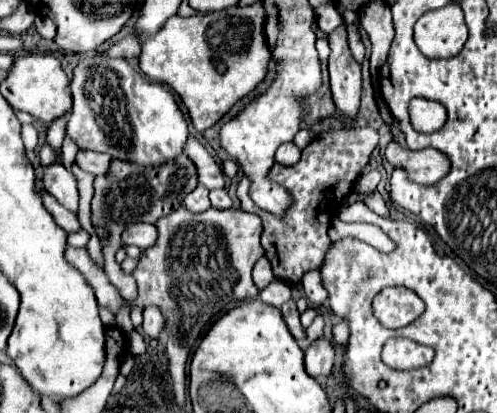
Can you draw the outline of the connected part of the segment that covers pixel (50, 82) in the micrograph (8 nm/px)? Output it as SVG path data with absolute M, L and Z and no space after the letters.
M45 53L21 55L15 59L13 69L9 71L9 77L3 81L3 97L11 103L13 109L27 111L37 121L43 121L49 125L61 115L69 115L69 107L73 105L69 85L71 81L55 57Z

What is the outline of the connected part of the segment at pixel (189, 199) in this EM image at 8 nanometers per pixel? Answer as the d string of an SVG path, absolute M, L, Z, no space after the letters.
M199 183L199 185L185 197L183 205L185 205L189 211L195 211L195 213L205 211L205 209L211 207L207 195L209 195L209 189L207 189L207 187L201 187L201 183Z

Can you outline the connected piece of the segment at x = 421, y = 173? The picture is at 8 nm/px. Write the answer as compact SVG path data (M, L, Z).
M393 139L385 149L385 157L393 167L405 167L409 179L421 185L433 185L449 171L449 159L443 153L431 148L416 152L407 151Z

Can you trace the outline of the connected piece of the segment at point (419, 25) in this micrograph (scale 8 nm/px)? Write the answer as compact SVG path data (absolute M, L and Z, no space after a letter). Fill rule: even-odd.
M447 3L436 10L428 11L415 23L414 40L429 59L447 59L461 51L468 39L468 28L462 11L461 29L461 7L457 3ZM455 13L459 15L459 25Z

